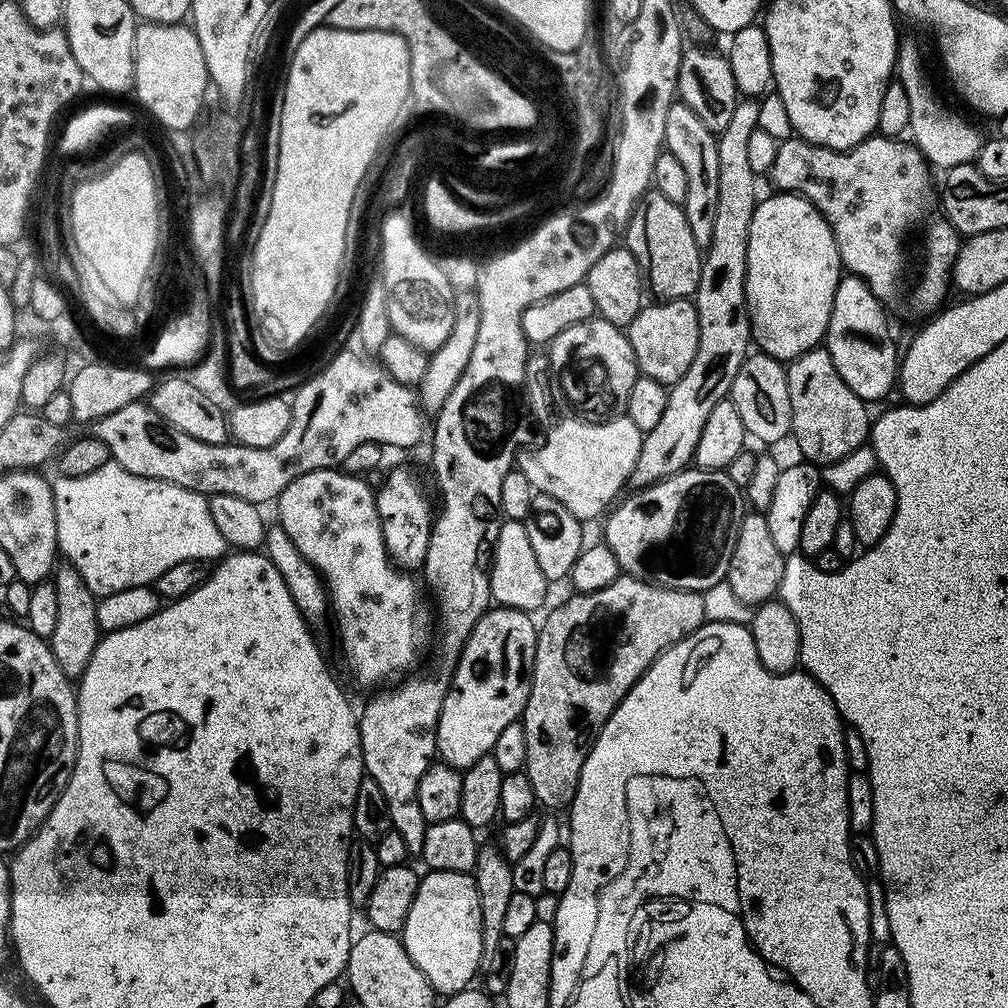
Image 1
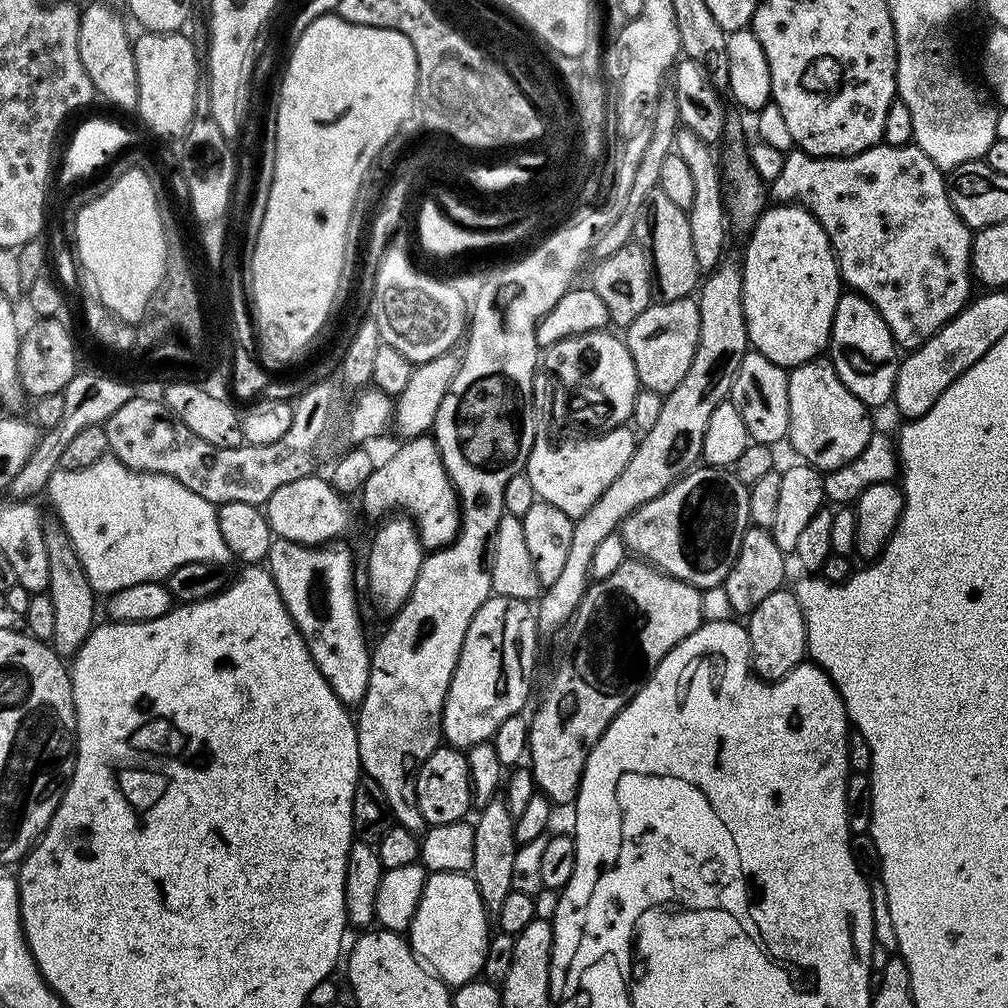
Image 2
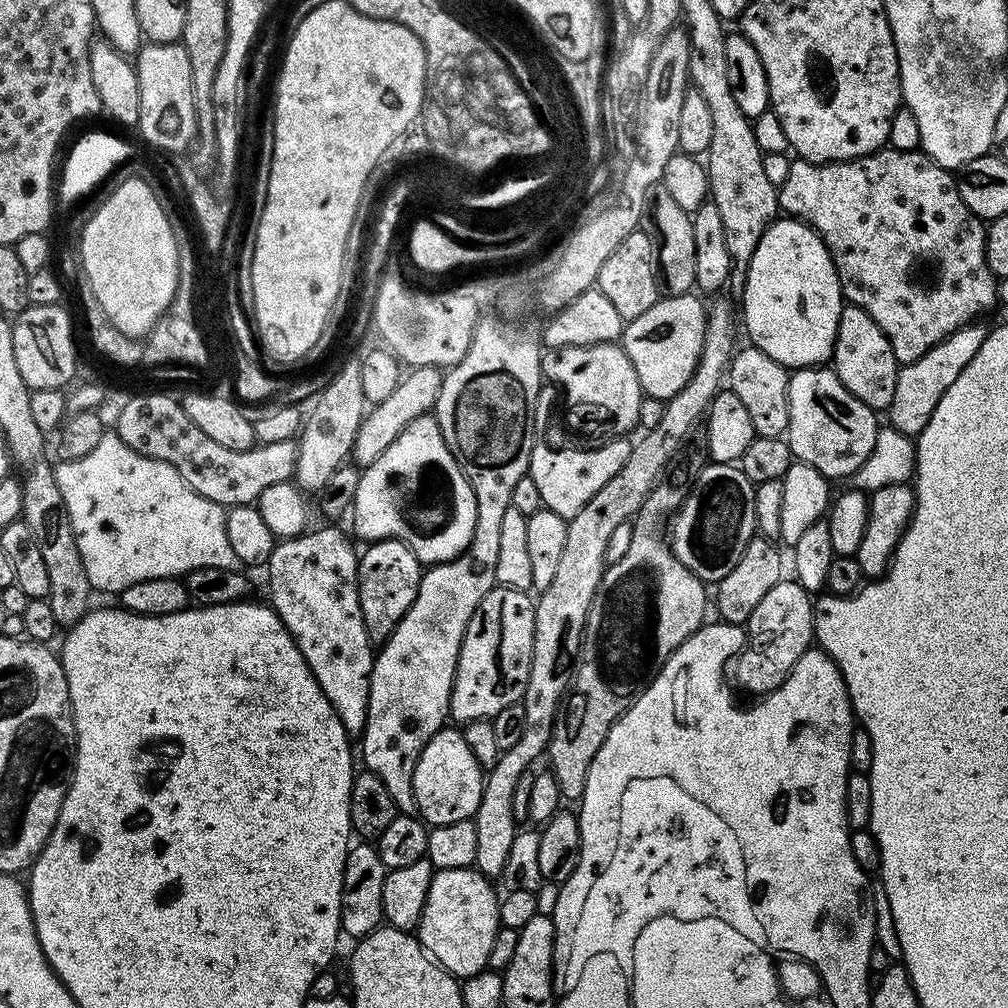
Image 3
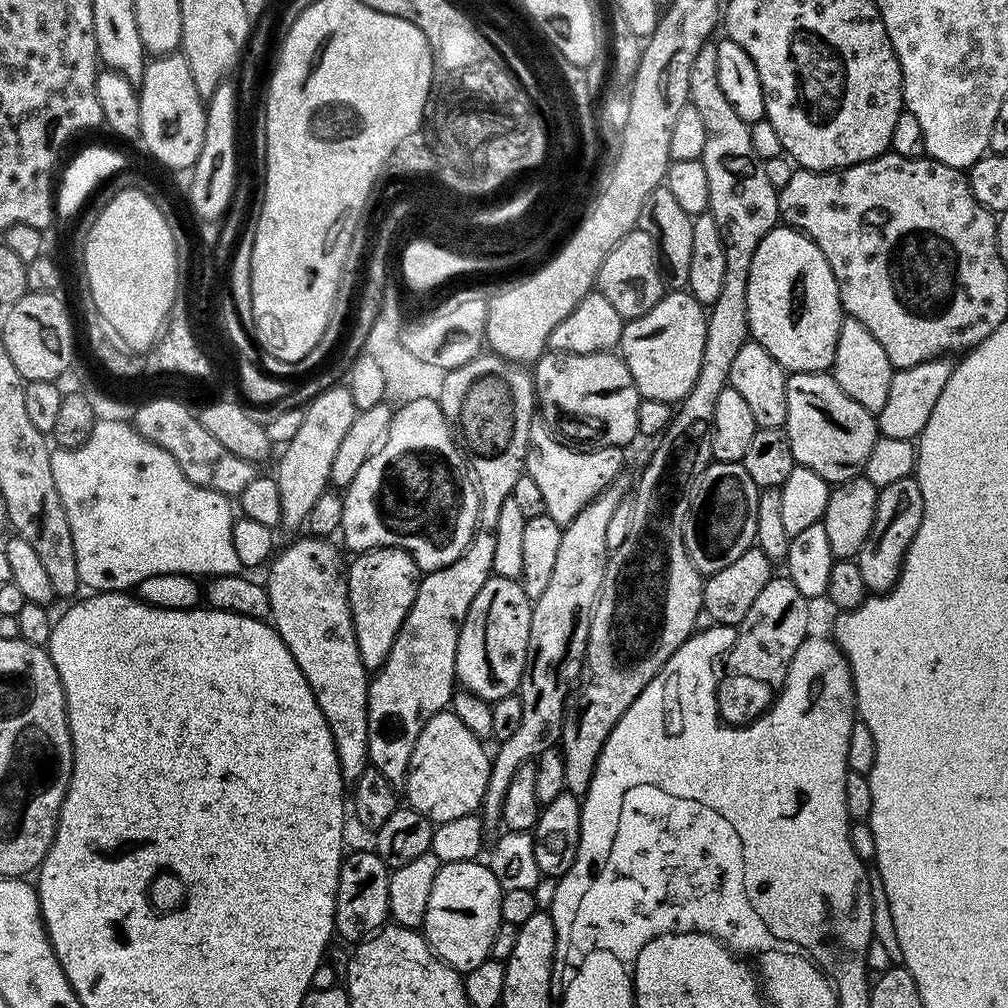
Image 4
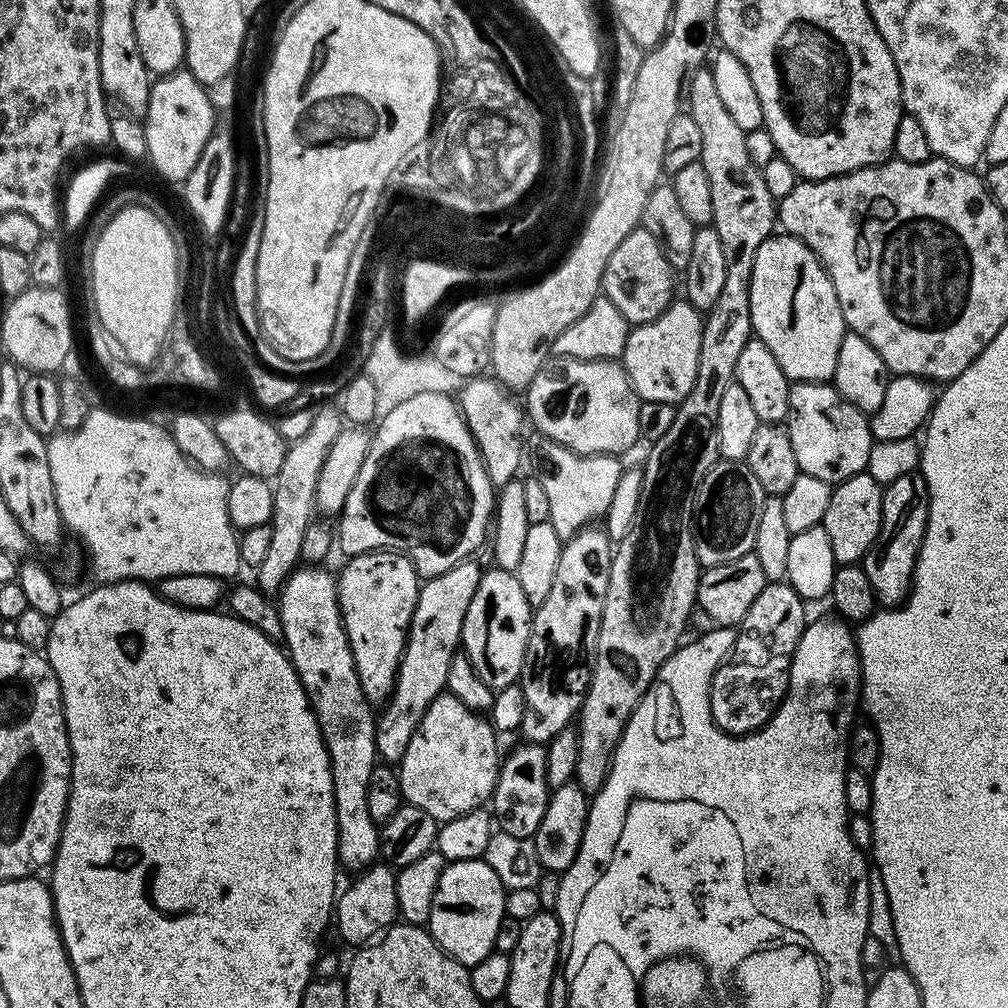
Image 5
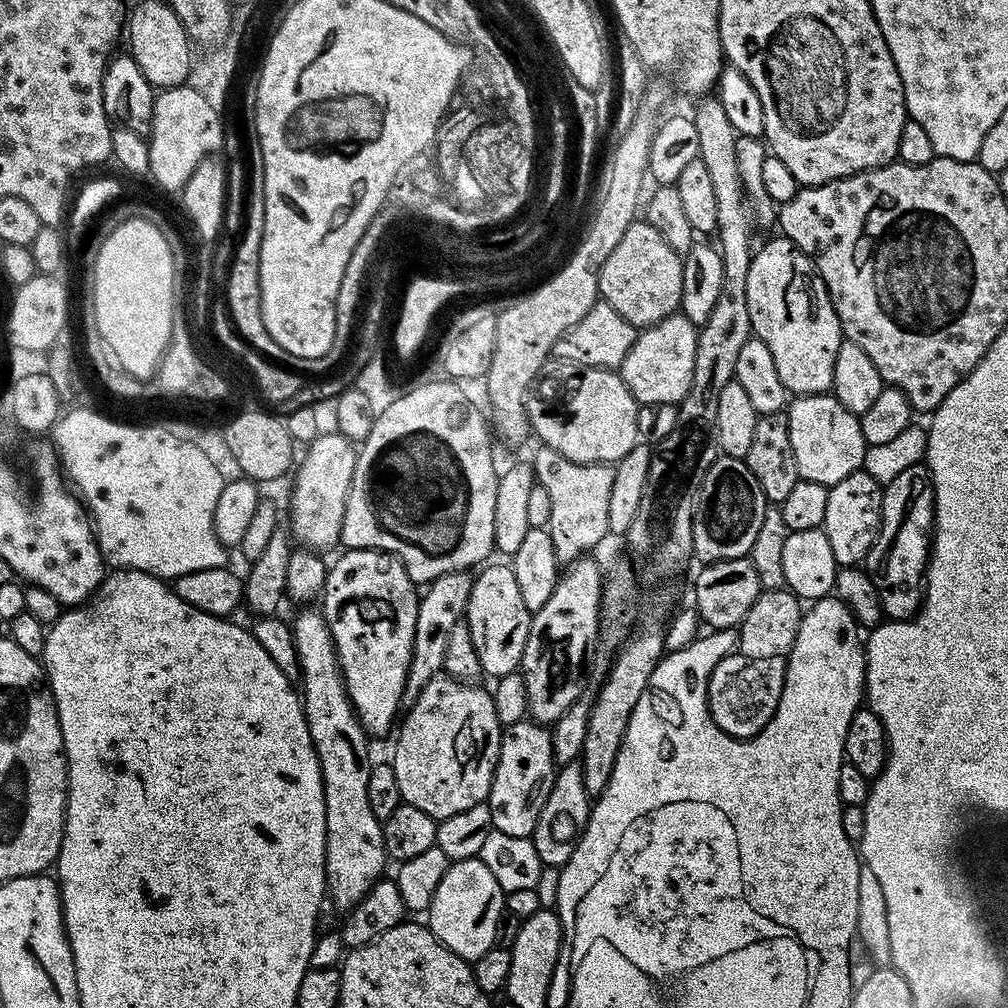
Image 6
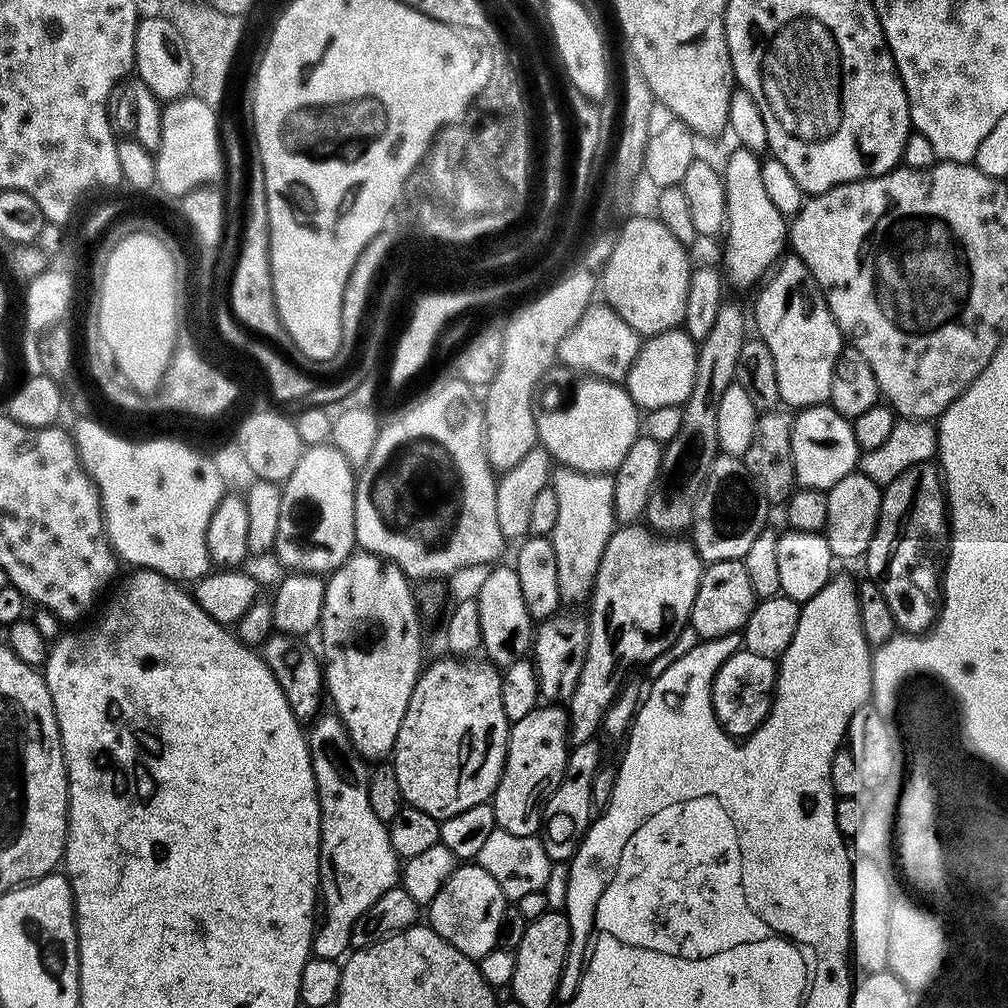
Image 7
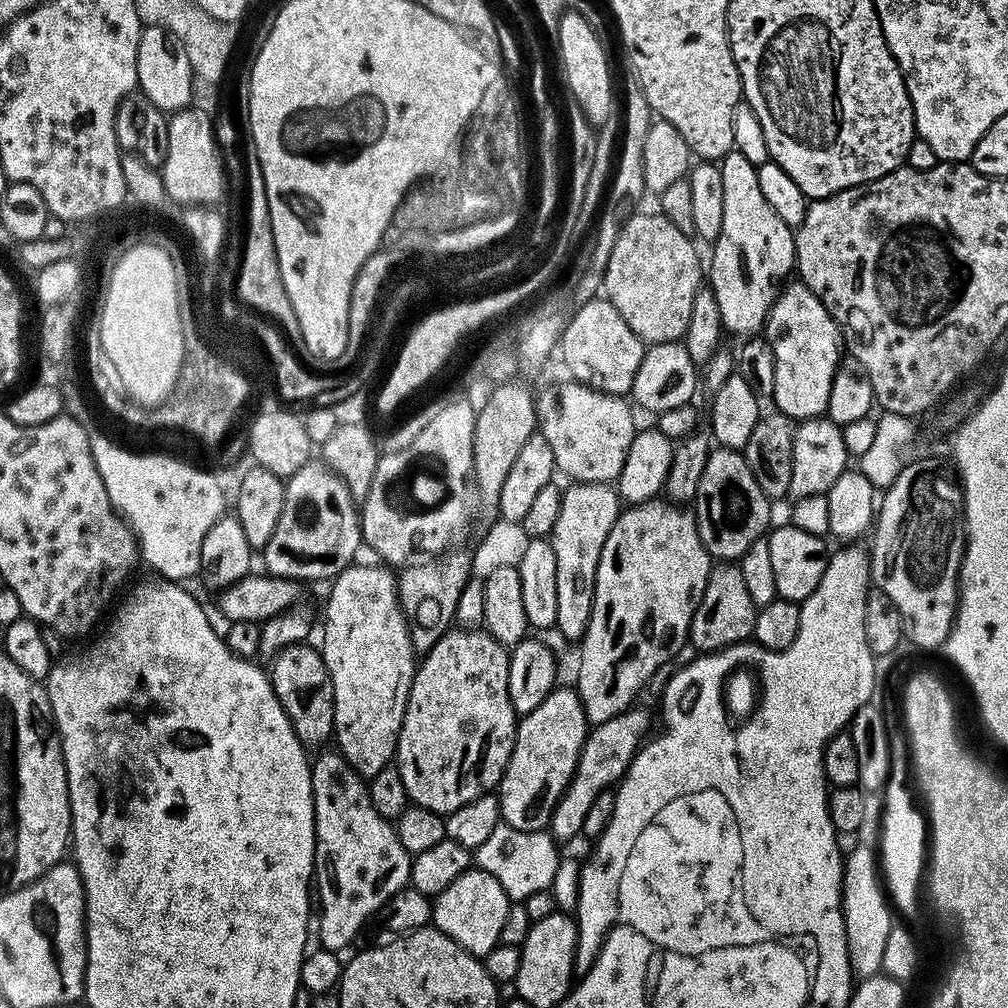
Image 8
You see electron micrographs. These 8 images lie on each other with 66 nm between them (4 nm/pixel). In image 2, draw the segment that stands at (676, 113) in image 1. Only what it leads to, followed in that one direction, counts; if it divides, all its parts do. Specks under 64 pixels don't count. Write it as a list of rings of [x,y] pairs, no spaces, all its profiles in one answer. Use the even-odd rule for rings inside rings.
[[[681,127],[676,133],[674,151],[686,161],[686,166],[690,166],[690,174],[694,177],[694,202],[686,209],[690,222],[690,242],[694,245],[694,262],[698,262],[701,273],[707,274],[718,267],[726,256],[724,242],[728,238],[729,225],[722,187],[722,164],[717,153],[716,156],[712,153],[715,152],[713,145],[702,142],[698,134],[686,127]]]

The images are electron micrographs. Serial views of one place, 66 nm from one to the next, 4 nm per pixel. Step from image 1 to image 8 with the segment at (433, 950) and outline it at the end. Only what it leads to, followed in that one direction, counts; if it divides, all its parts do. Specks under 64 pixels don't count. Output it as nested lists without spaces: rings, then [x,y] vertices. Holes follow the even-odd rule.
[[[469,870],[454,878],[454,882],[450,882],[450,886],[446,886],[446,890],[435,897],[431,923],[451,940],[458,942],[458,946],[462,946],[469,954],[482,958],[500,943],[502,922],[506,922],[509,903],[502,886],[489,872]]]

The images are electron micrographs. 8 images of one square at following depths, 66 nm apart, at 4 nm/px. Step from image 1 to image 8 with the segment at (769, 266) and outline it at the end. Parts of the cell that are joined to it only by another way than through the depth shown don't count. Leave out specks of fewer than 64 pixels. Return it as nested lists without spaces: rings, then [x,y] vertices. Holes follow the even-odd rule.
[[[799,282],[785,283],[772,303],[766,336],[774,354],[774,390],[771,399],[776,400],[775,407],[797,422],[825,415],[830,386],[842,359],[842,340],[840,327],[834,318],[830,318],[826,306],[822,306],[814,290]]]

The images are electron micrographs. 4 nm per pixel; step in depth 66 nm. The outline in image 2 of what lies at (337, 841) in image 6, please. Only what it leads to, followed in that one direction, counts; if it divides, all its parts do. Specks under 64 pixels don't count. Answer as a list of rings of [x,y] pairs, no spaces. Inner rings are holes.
[[[273,539],[266,567],[276,583],[278,594],[302,634],[322,678],[345,706],[358,706],[370,682],[370,640],[364,637],[360,608],[356,605],[356,576],[352,573],[352,554],[344,542],[309,546]]]

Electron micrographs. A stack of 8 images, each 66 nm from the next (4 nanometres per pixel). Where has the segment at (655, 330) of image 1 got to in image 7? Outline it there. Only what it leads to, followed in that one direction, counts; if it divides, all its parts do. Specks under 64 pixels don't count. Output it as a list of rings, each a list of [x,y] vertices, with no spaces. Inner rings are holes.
[[[671,328],[668,332],[647,337],[640,345],[640,353],[638,358],[634,358],[634,366],[630,366],[626,381],[628,393],[636,407],[651,410],[683,405],[694,386],[697,351],[697,341],[691,340],[688,333],[680,328]]]

